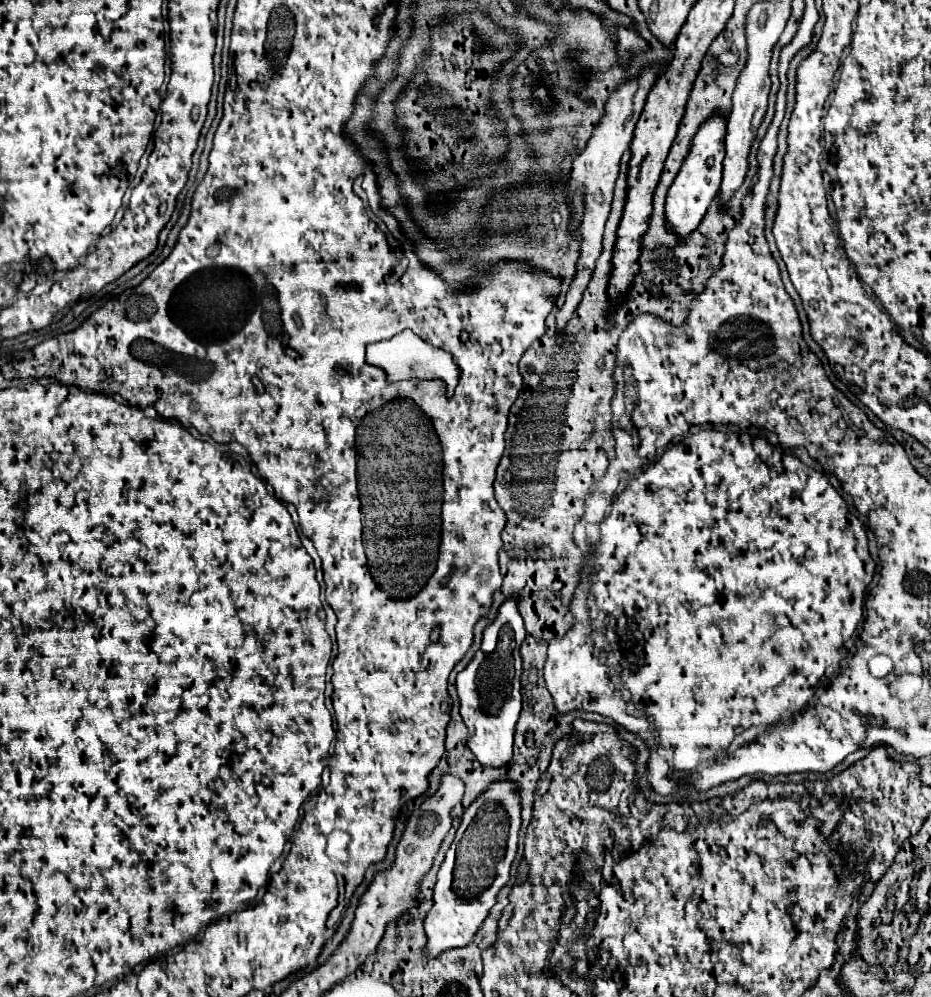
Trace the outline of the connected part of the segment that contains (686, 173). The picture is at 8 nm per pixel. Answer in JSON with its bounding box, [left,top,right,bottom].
[664,114,726,238]

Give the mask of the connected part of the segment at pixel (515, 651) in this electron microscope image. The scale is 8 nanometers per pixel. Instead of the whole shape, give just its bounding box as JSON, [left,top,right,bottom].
[456,596,526,768]

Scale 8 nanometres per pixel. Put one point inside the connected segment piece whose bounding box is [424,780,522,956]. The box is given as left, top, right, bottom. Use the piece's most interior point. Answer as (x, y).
(477, 864)

